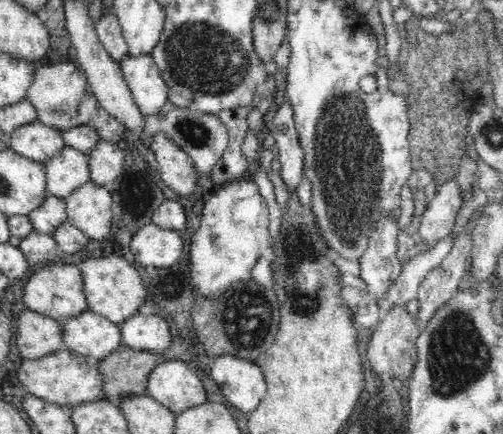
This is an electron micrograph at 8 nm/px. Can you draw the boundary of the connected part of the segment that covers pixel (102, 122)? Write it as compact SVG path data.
M70 60L38 65L26 98L37 110L38 122L43 125L56 128L59 131L88 126L94 128L103 140L111 141L115 136L125 139L125 125L101 108L97 97L88 85L85 71L75 63L71 63Z

